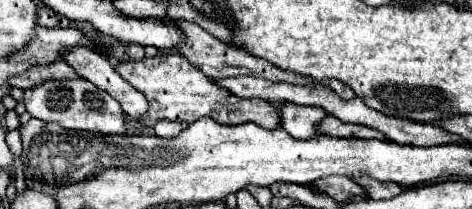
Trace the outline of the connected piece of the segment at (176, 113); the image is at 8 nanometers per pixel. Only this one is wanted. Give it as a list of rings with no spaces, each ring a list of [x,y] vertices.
[[[160,53],[152,59],[142,61],[126,61],[118,65],[118,73],[140,93],[146,95],[150,109],[146,117],[140,121],[144,127],[154,127],[160,119],[170,119],[178,123],[194,123],[200,117],[212,117],[222,125],[242,125],[242,123],[256,123],[264,129],[280,127],[280,115],[276,105],[262,101],[262,99],[238,99],[218,87],[216,81],[202,75],[198,67],[194,67],[184,55],[180,53]]]

